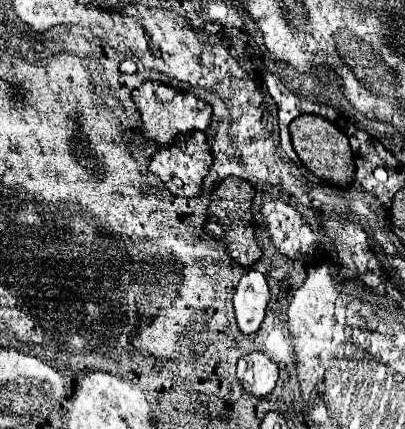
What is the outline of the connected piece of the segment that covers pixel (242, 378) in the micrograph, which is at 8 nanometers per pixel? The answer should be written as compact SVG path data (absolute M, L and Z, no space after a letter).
M251 352L237 362L237 378L243 388L259 398L267 396L277 382L277 364L263 352Z

